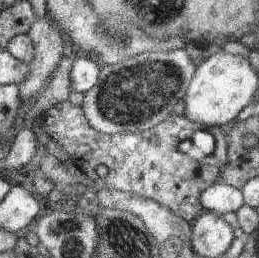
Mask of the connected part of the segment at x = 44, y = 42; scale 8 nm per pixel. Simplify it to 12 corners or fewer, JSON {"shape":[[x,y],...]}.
{"shape":[[51,18],[27,35],[36,46],[20,96],[30,98],[61,62],[64,40]]}

